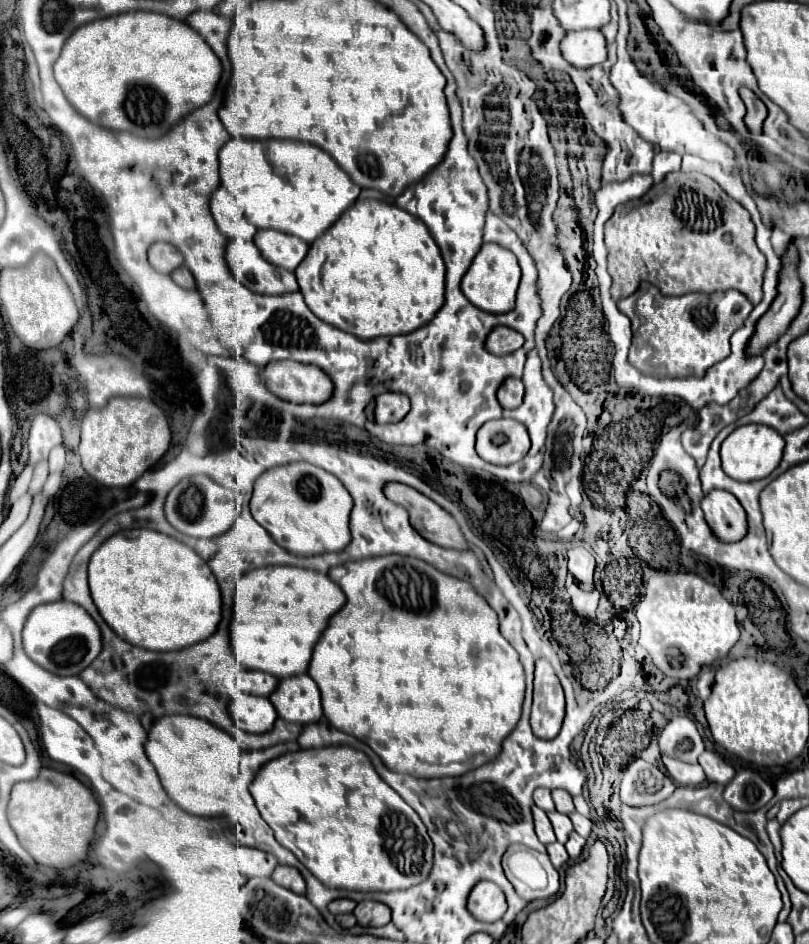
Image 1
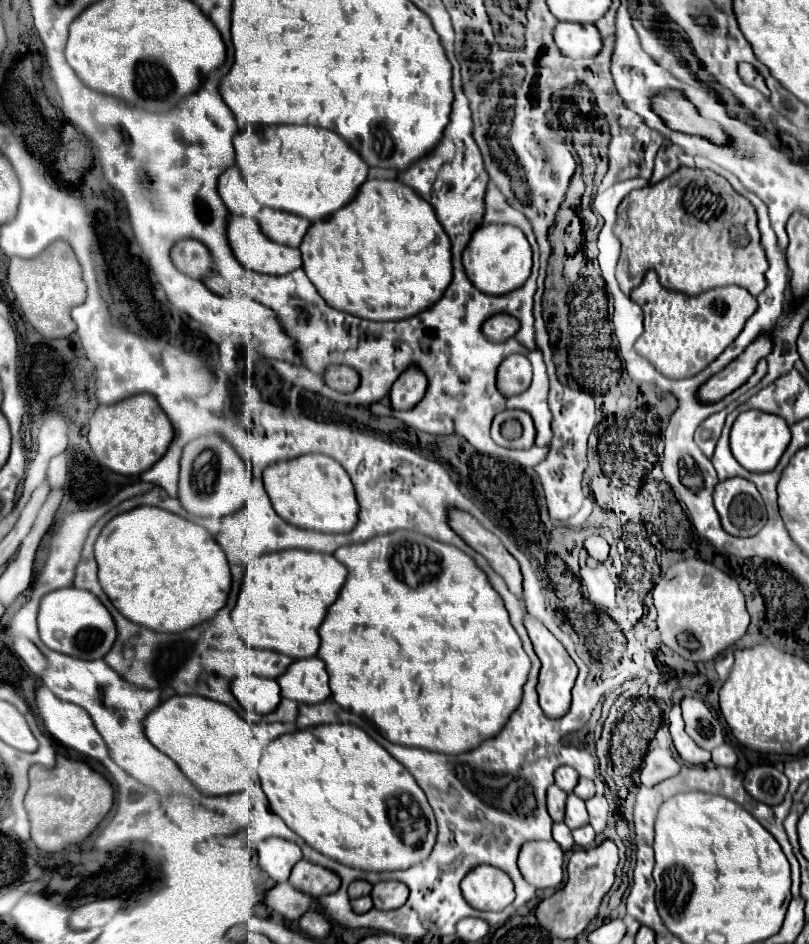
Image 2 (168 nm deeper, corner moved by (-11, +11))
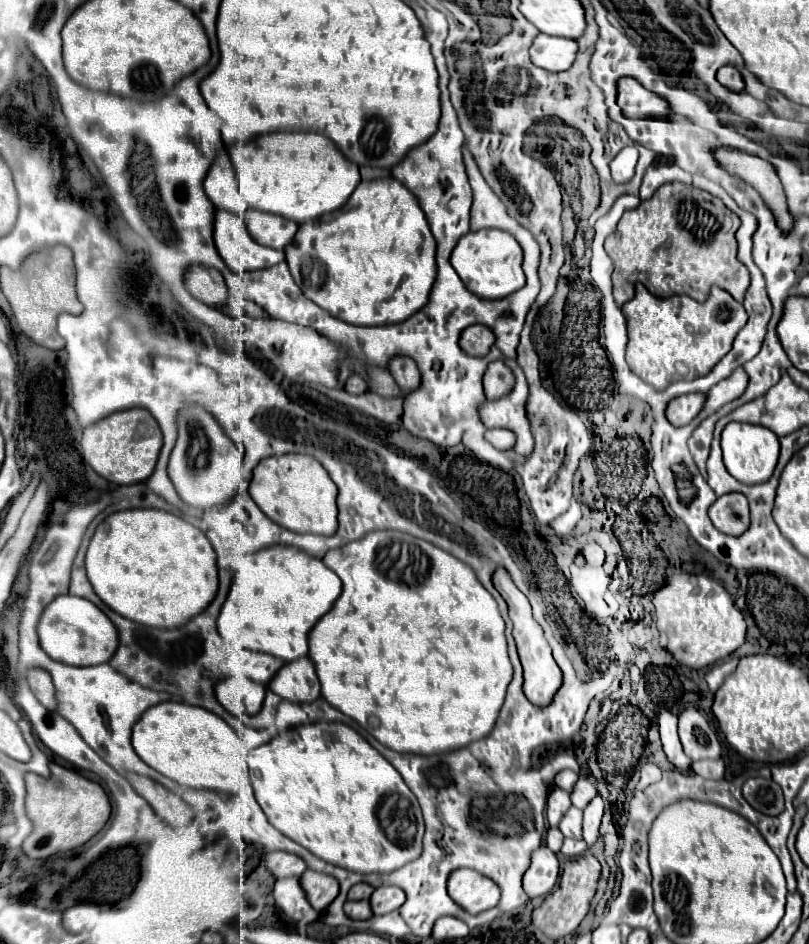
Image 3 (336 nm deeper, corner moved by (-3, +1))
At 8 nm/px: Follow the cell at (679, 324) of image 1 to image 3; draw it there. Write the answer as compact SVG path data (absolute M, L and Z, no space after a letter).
M636 284L636 294L622 306L628 320L626 362L634 374L646 384L662 390L678 380L694 380L706 376L714 364L732 348L738 330L748 322L748 314L726 290L714 286L710 298L700 304L688 296L658 298L644 284Z

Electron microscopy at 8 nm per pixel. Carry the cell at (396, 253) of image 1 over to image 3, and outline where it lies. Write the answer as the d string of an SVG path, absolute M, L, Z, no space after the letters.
M394 178L360 182L342 210L302 224L284 252L306 298L356 326L408 320L426 306L436 280L436 240L414 194Z

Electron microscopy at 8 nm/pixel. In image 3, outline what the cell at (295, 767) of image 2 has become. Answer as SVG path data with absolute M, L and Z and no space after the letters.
M318 722L318 724L306 724L306 726L296 726L288 732L282 732L278 734L276 738L272 738L268 744L262 744L258 748L254 748L250 754L248 754L248 766L250 766L250 780L252 780L252 788L254 788L254 796L260 804L260 808L264 810L268 822L280 830L284 836L288 836L290 840L298 842L300 846L304 846L306 850L310 850L314 856L334 864L334 866L340 866L344 870L350 870L350 872L358 872L358 874L388 874L388 872L394 872L398 868L402 868L404 864L416 860L420 854L422 854L422 836L424 836L424 820L422 820L422 814L420 814L420 806L416 802L416 796L410 792L410 788L404 784L402 776L394 770L394 766L378 752L374 750L356 730L352 730L350 726L346 724L340 724L340 722L330 722L330 724L324 724L324 722Z

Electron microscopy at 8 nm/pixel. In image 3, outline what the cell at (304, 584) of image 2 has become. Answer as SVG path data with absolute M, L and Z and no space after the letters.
M294 546L264 548L258 554L248 554L242 560L242 564L234 576L230 594L228 594L228 598L220 610L218 622L216 622L218 634L224 642L232 644L234 648L246 648L252 652L270 654L284 662L298 660L308 654L308 632L322 618L322 614L330 612L332 604L340 596L340 590L342 590L340 578L330 568L326 568L322 560L310 558Z

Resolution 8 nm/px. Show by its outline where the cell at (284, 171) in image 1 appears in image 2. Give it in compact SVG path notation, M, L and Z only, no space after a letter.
M274 126L244 130L234 136L242 176L262 206L320 220L346 206L368 178L368 164L342 136L316 126Z

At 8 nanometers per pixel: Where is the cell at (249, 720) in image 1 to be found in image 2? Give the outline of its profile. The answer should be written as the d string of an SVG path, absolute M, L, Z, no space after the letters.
M256 674L236 676L230 682L230 690L246 710L256 714L272 712L282 700L278 682L270 678L260 678Z

